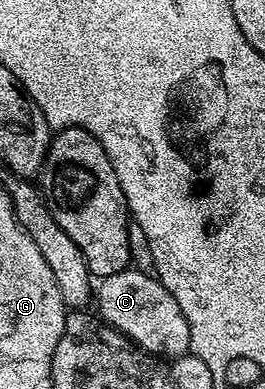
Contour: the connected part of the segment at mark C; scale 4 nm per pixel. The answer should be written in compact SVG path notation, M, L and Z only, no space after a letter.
M127 267L119 274L104 277L96 285L95 304L96 300L100 319L152 356L172 358L190 351L187 320L175 298L171 298L156 275Z

